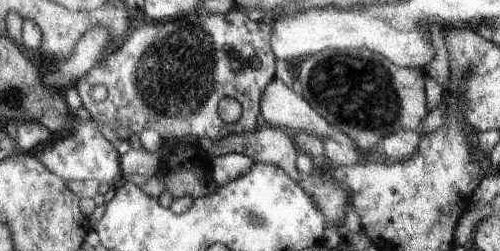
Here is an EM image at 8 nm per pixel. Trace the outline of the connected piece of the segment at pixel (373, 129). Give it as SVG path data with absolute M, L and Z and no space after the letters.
M326 49L306 57L298 65L296 89L326 123L330 123L336 131L342 131L352 139L354 149L356 147L370 149L372 145L376 145L378 139L384 139L390 133L396 133L402 129L416 131L422 125L422 119L428 113L424 77L426 77L424 69L398 67L386 57L372 53L368 49Z

